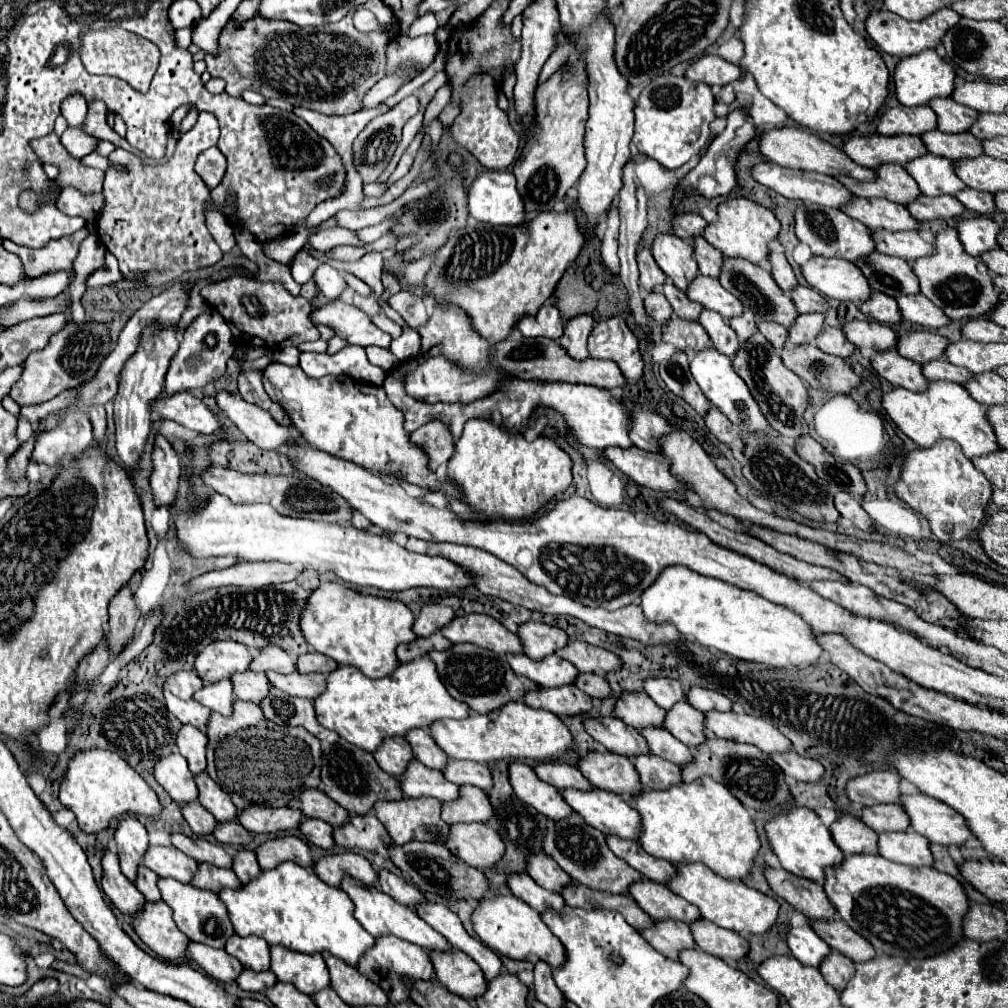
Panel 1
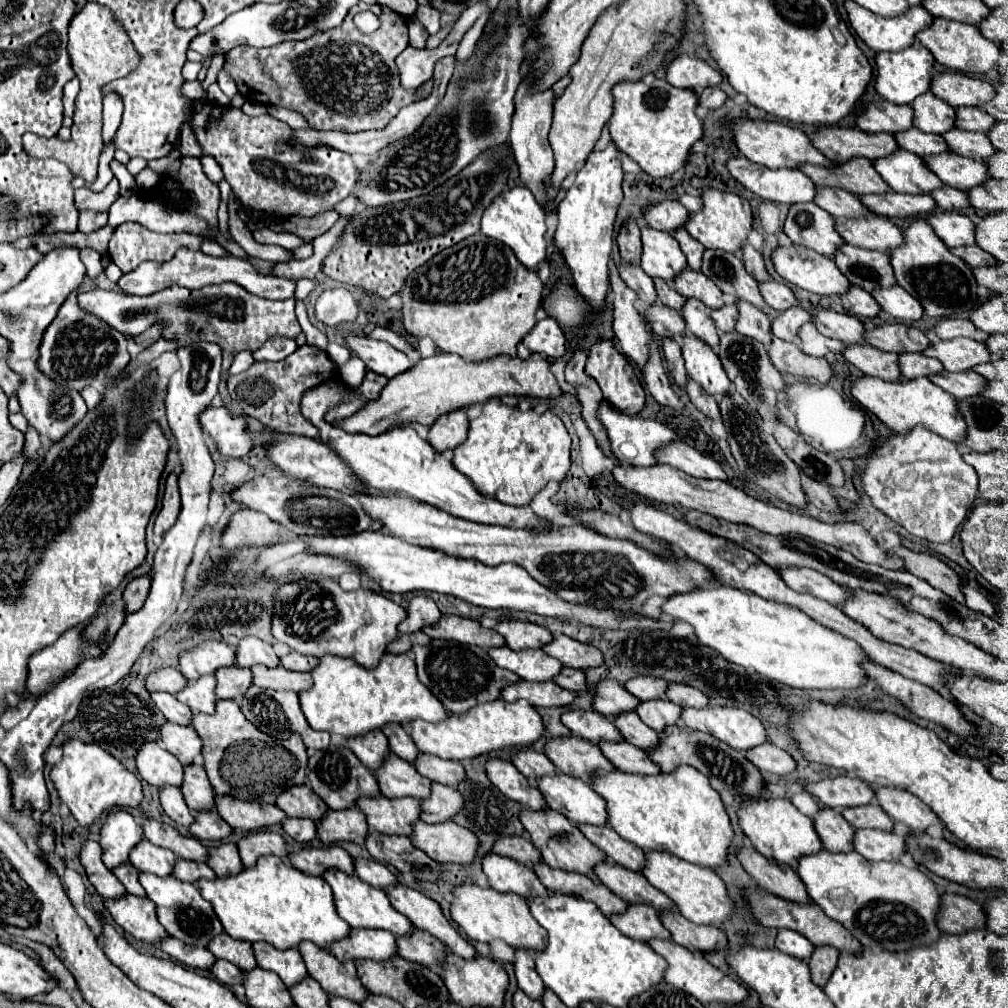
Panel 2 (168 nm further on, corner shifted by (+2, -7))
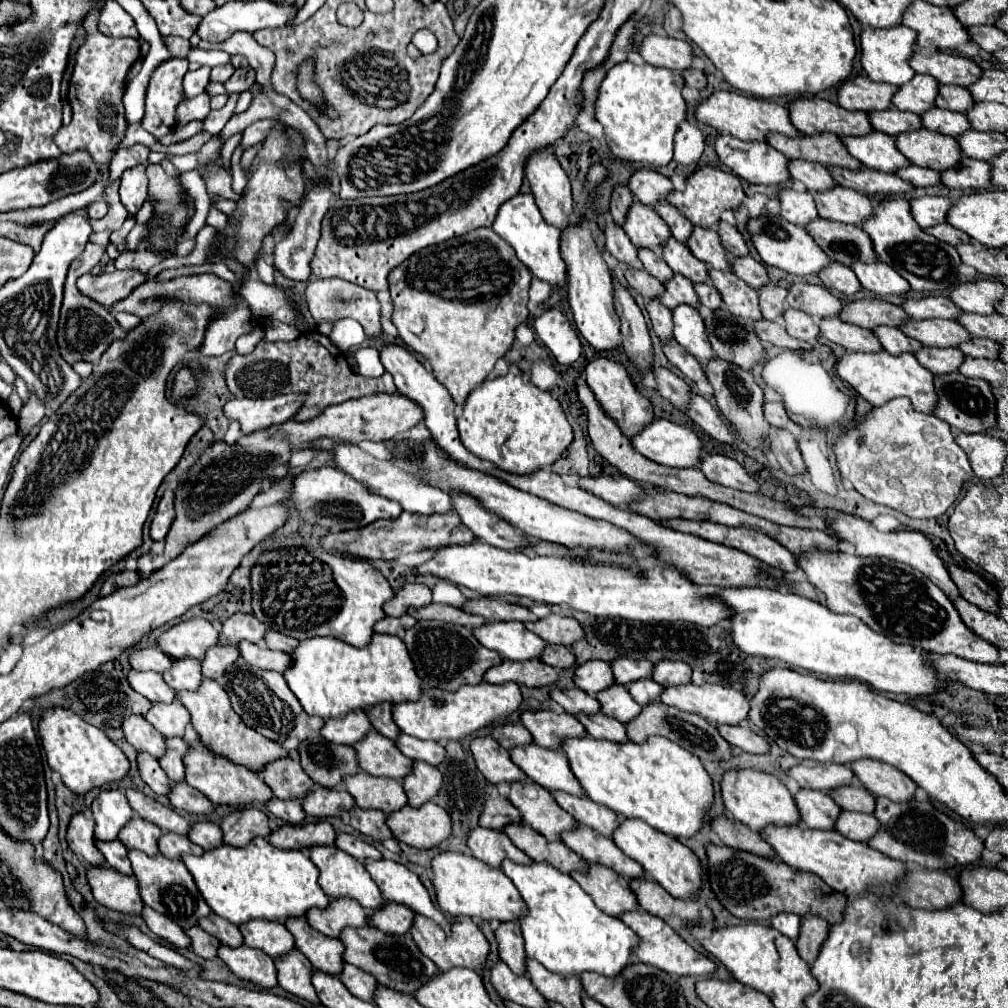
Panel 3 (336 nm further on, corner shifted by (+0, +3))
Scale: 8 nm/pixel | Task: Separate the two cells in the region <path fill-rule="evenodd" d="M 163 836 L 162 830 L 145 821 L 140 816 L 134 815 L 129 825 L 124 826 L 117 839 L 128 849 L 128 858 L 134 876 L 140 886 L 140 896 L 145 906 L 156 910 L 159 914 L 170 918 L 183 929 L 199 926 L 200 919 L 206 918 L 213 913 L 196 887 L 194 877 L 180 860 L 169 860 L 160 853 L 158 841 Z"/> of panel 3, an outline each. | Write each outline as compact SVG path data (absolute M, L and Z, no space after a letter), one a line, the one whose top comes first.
M134 815L131 823L120 830L117 839L124 844L128 851L141 850L147 856L153 857L160 853L158 841L162 836L163 832L158 826Z
M131 850L128 858L134 876L140 886L140 896L145 906L156 910L159 914L170 918L183 929L199 926L200 919L206 918L213 913L212 908L208 907L206 901L201 896L200 890L196 887L194 877L180 860L169 860L162 853L157 856L147 856L141 850Z

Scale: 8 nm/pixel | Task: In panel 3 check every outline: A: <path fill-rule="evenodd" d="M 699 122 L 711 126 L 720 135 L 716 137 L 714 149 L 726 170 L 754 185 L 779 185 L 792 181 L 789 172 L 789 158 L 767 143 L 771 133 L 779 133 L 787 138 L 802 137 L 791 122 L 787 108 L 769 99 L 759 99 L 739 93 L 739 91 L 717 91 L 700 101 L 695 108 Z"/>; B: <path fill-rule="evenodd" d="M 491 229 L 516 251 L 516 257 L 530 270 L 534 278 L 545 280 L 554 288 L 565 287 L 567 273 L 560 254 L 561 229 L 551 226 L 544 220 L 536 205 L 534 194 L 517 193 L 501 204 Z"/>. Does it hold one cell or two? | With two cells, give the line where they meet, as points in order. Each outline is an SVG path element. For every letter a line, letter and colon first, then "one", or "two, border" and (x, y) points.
A: two, border (720, 134), (727, 133), (746, 141), (764, 141), (766, 143)
B: one

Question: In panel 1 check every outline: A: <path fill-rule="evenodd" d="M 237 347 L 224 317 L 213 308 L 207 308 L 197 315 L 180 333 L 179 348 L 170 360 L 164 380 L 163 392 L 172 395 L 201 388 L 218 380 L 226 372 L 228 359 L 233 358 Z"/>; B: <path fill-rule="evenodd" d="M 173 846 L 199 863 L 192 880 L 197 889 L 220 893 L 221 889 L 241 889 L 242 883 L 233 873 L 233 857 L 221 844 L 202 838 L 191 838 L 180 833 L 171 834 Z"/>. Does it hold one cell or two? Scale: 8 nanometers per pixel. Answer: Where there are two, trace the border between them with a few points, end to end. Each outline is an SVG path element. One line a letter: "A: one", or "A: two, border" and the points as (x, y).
A: one
B: two, border (199, 864), (208, 862), (230, 870)

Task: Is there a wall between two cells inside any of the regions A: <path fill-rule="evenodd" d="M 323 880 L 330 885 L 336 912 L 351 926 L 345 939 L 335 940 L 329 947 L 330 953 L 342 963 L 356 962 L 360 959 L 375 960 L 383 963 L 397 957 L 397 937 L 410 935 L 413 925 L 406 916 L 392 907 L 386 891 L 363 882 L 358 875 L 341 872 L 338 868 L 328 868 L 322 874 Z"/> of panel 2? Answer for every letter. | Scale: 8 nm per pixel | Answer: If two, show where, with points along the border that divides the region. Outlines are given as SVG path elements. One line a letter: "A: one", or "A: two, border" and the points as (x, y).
A: two, border (351, 928), (370, 927), (382, 929), (389, 931), (396, 937)

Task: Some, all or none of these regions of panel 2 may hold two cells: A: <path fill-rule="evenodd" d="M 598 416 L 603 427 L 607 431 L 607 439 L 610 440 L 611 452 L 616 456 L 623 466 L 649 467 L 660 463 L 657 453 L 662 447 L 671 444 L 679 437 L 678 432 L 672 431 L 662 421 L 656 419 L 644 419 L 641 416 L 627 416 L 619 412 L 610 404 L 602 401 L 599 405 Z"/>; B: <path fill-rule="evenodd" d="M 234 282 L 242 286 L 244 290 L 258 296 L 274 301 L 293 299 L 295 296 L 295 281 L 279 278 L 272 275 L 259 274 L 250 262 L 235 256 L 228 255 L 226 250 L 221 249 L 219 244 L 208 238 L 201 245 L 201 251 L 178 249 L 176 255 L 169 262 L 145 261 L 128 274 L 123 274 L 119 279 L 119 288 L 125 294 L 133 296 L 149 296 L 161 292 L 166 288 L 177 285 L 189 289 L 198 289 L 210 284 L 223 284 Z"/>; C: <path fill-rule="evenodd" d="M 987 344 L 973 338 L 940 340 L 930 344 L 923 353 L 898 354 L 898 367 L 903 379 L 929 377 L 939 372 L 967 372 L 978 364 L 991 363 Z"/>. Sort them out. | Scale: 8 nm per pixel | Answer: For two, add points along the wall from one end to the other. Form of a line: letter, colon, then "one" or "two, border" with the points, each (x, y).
A: one
B: two, border (201, 251), (212, 256), (227, 255)
C: two, border (923, 352), (925, 355), (934, 357), (945, 369)

